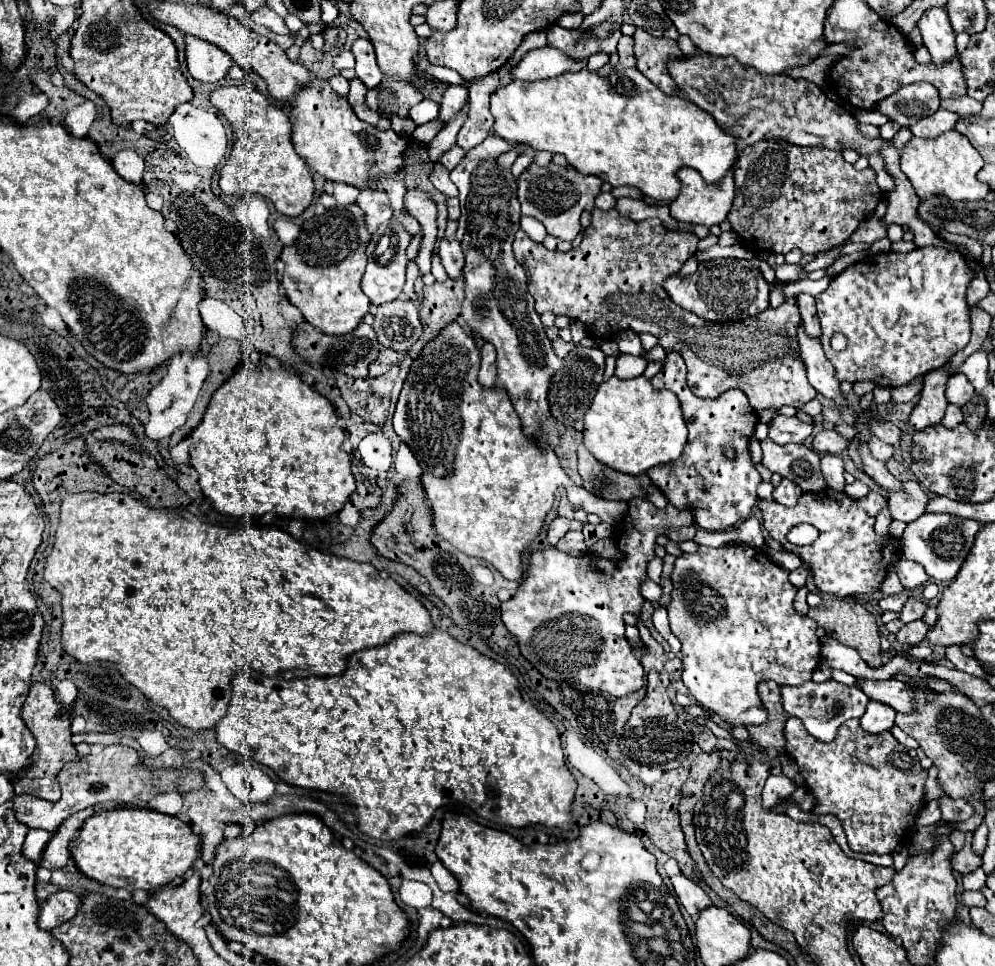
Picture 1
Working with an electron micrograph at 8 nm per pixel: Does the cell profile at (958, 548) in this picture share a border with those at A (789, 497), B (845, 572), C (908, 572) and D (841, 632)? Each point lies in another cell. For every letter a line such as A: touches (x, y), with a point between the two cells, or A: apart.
A: apart
B: touches (899, 548)
C: touches (920, 564)
D: apart

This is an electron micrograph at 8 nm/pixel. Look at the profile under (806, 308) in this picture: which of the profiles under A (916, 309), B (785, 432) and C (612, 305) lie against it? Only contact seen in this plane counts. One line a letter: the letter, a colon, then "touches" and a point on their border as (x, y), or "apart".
A: touches (817, 316)
B: apart
C: touches (798, 309)

